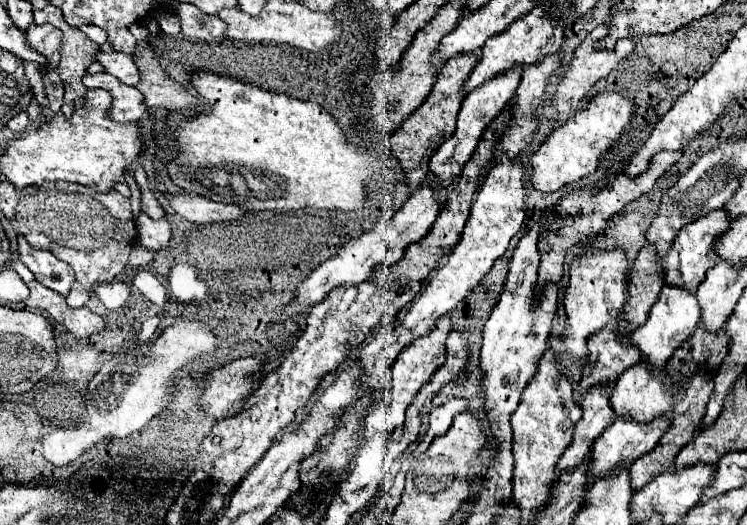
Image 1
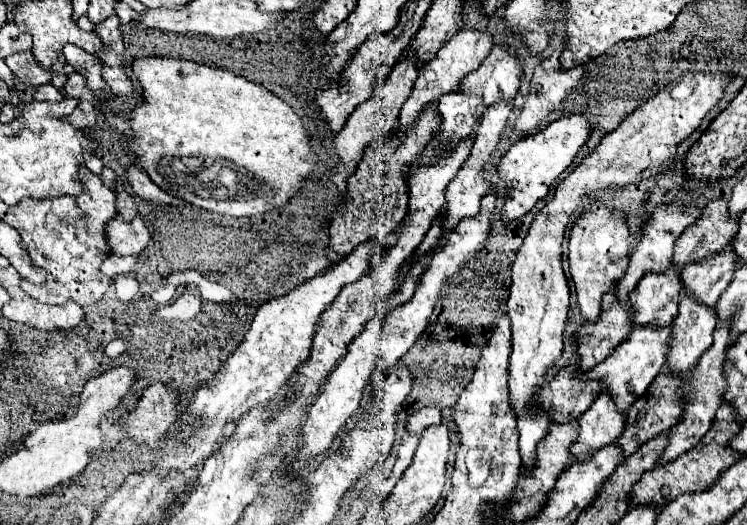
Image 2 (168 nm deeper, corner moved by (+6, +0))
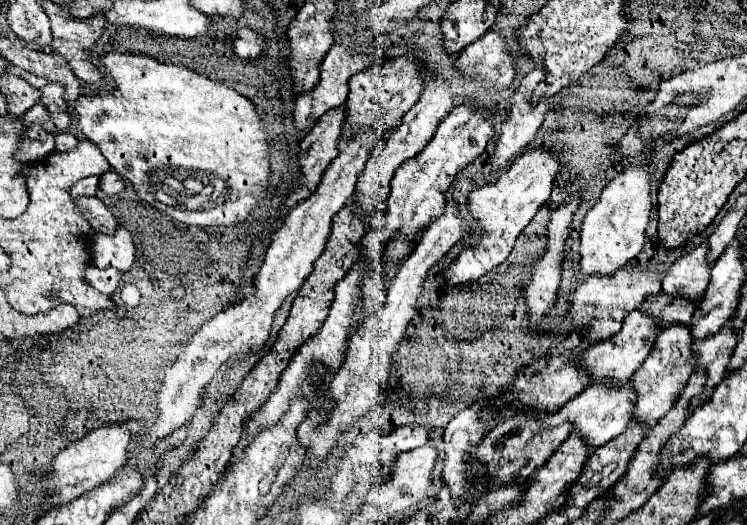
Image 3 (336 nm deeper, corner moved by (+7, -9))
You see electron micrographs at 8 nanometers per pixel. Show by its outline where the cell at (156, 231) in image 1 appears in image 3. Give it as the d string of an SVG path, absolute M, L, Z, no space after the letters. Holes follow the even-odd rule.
M118 225L112 235L102 235L102 233L92 235L90 263L94 267L106 269L110 265L118 271L128 271L132 267L136 257L136 247L134 247L132 235L120 233L120 229L126 229L126 227Z

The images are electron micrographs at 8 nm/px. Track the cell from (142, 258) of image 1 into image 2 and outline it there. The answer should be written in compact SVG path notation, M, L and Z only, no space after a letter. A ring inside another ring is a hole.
M111 254L111 256L101 264L101 272L107 274L109 278L115 278L115 276L119 276L119 274L131 272L135 264L137 264L137 256L115 256L115 254Z

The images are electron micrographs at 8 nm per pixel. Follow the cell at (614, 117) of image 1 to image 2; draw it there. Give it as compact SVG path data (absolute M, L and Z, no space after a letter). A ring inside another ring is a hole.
M569 114L555 122L551 122L545 130L537 134L529 134L515 142L511 150L503 156L499 164L499 176L509 188L507 202L503 206L503 220L515 220L527 214L541 198L547 196L547 188L553 180L559 178L561 172L569 168L575 154L581 150L581 146L589 140L591 124L585 114Z

